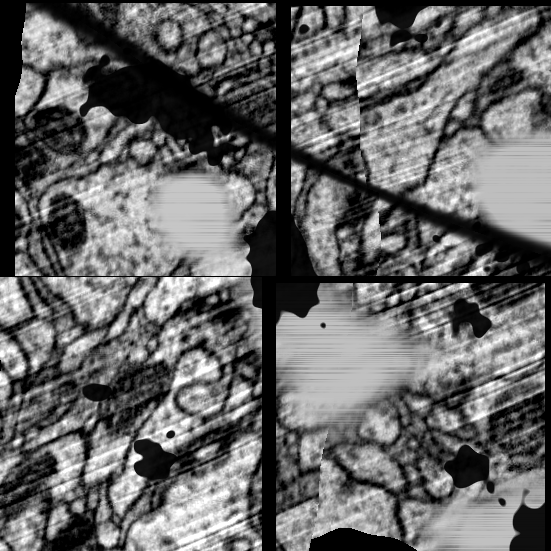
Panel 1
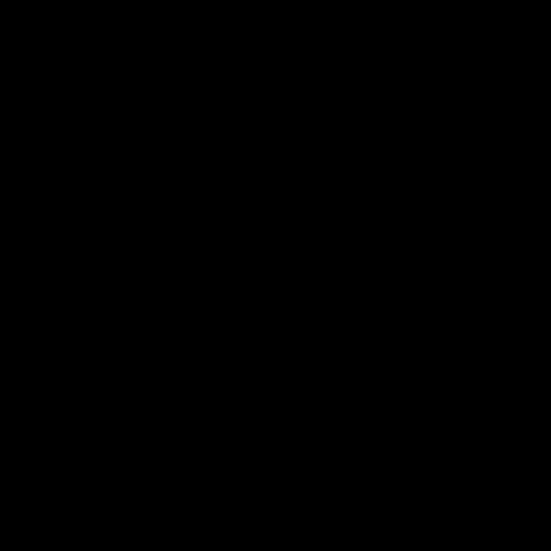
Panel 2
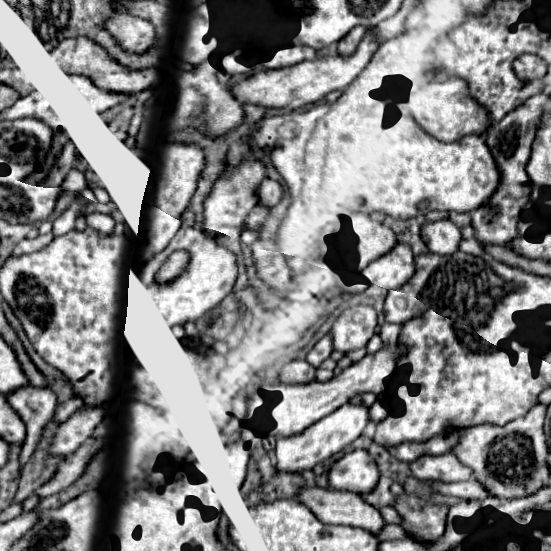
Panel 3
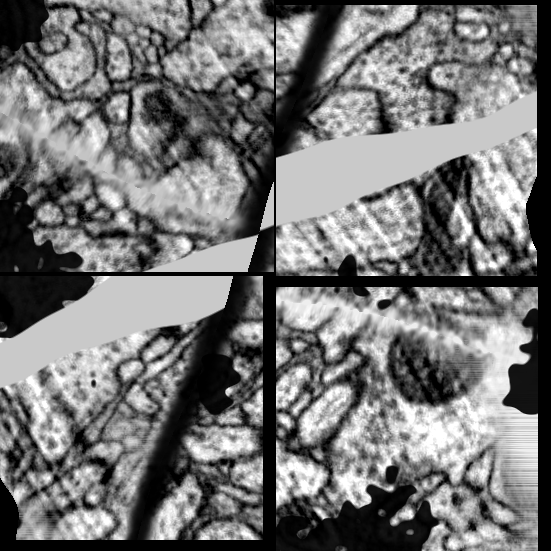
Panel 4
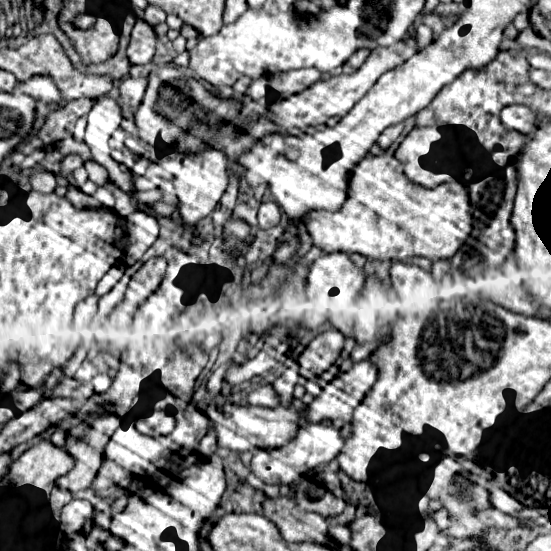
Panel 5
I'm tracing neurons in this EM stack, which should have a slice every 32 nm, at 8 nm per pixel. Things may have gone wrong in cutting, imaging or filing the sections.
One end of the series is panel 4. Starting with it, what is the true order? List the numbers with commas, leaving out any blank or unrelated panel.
4, 5, 3, 1

